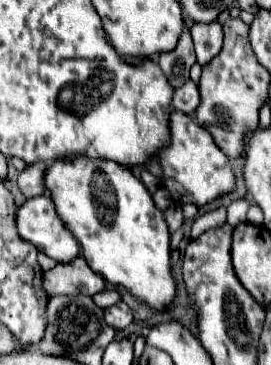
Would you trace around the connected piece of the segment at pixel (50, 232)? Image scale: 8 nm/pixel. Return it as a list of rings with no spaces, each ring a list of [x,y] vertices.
[[[48,194],[26,200],[18,208],[16,226],[22,240],[34,244],[56,262],[72,262],[78,256],[78,242],[58,218]]]

